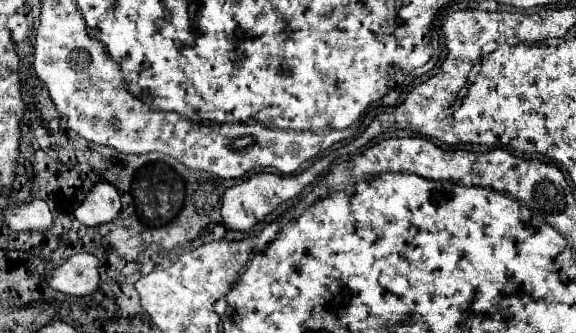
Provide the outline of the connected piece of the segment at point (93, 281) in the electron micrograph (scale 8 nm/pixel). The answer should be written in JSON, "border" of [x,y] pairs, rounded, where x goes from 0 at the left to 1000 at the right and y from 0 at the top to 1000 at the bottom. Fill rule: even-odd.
{"border":[[[127,763],[89,811],[85,859],[120,889],[161,883],[172,859],[172,781],[161,763]]]}

